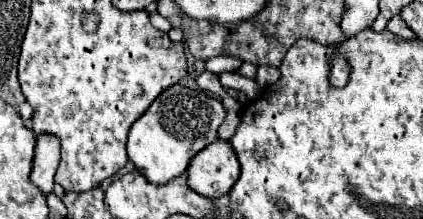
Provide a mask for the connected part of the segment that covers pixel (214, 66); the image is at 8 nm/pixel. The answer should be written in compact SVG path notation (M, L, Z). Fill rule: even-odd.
M217 56L205 60L205 70L211 74L221 74L221 72L235 72L243 62L233 58L233 56Z

